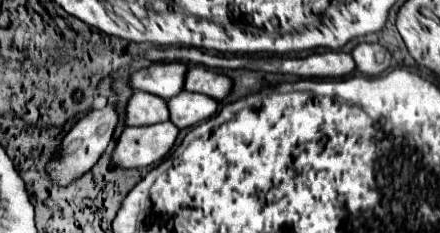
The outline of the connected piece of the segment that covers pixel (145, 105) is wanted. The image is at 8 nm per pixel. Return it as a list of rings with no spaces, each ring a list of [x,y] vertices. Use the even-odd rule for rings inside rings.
[[[133,93],[125,107],[125,127],[143,127],[169,121],[169,111],[161,97],[149,93]]]

